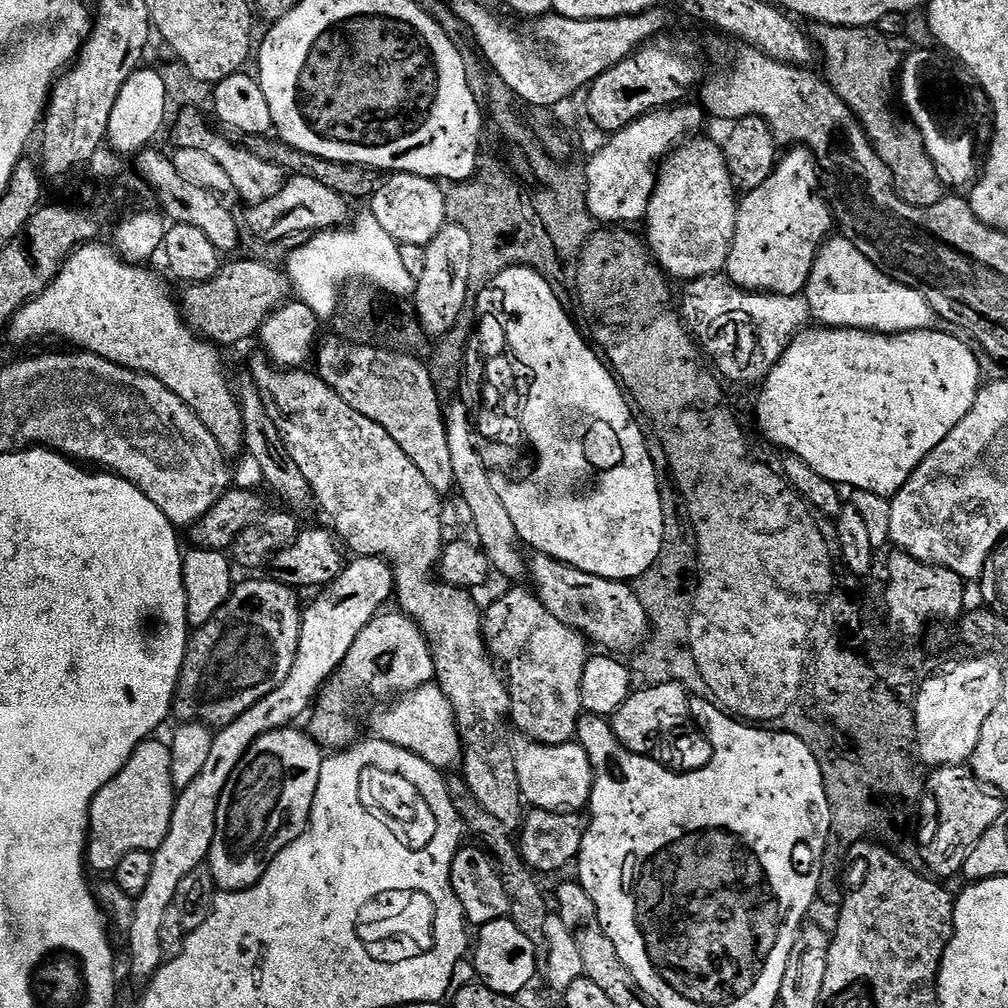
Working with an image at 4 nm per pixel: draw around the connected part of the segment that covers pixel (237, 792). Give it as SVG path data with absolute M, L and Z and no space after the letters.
M289 726L262 734L262 738L258 738L258 742L246 750L244 760L238 762L230 782L226 782L226 790L222 790L214 846L210 846L206 861L221 892L241 892L254 886L268 874L268 865L274 862L274 858L308 828L314 794L318 790L320 767L326 756L307 731L299 732L298 729Z

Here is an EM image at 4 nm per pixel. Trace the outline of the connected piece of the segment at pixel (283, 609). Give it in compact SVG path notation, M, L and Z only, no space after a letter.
M271 578L248 580L233 587L230 598L220 607L218 614L214 614L214 618L210 618L210 622L206 622L206 626L188 641L180 671L180 685L176 688L174 716L177 721L207 724L213 730L225 728L234 722L234 718L242 718L254 702L266 698L270 690L286 682L286 674L290 674L298 654L300 637L302 604L296 601L296 596L293 589Z

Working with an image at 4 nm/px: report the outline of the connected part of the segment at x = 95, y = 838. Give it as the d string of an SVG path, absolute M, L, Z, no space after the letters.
M156 739L143 740L126 762L126 766L122 766L117 776L110 778L110 782L106 782L106 786L102 786L102 790L98 790L94 798L91 814L88 816L90 839L86 853L87 867L93 873L94 871L115 873L118 862L122 862L122 858L126 858L126 854L131 852L155 852L158 846L162 846L170 830L178 795L176 780L172 777L172 749L165 741L163 744L162 741Z

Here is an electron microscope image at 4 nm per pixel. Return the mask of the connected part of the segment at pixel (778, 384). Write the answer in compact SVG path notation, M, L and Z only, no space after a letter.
M812 326L801 332L792 339L790 346L782 354L782 358L778 358L776 365L768 371L767 376L759 385L760 397L756 400L756 420L760 423L765 438L770 443L784 448L780 450L785 453L802 458L802 462L806 462L810 470L818 470L822 478L838 486L889 498L895 496L898 490L902 490L904 483L912 477L914 469L948 437L950 430L954 430L954 426L958 426L962 418L966 418L966 414L970 414L970 406L974 406L974 398L982 387L979 358L959 340L961 339L959 335L951 331L948 331L949 333L936 331L899 332L893 336L887 336L885 332L863 332L857 328Z

